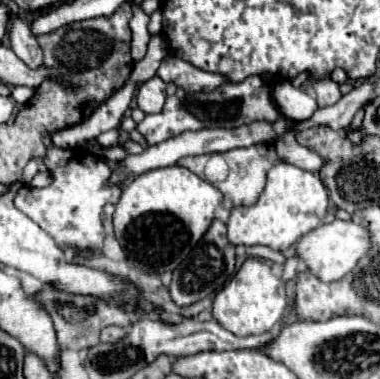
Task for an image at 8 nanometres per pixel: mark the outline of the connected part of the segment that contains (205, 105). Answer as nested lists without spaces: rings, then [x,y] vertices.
[[[257,75],[247,77],[239,83],[225,83],[211,93],[189,93],[185,89],[177,89],[175,95],[167,97],[161,113],[145,115],[145,119],[137,125],[137,131],[143,133],[149,145],[157,145],[167,141],[173,135],[183,131],[201,131],[201,129],[233,129],[243,123],[253,121],[277,121],[279,111],[271,97],[271,87]]]

